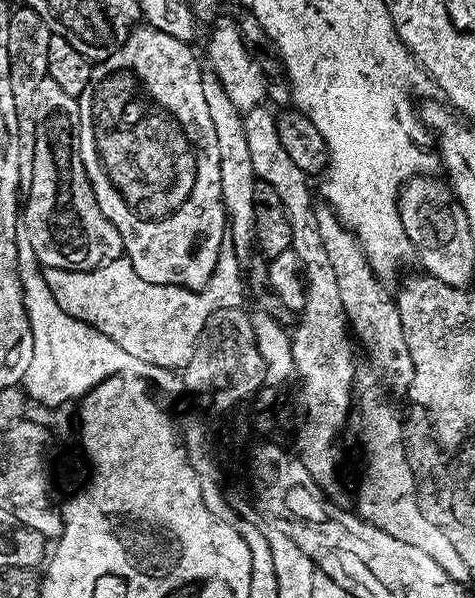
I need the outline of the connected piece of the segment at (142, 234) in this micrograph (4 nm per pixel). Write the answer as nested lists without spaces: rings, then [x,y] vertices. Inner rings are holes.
[[[147,24],[134,28],[125,35],[114,54],[100,59],[93,67],[91,83],[95,84],[95,90],[97,86],[97,115],[89,119],[88,97],[78,98],[77,103],[81,117],[81,159],[85,165],[91,188],[95,192],[97,209],[101,210],[103,216],[107,216],[107,220],[111,220],[111,224],[115,224],[115,228],[121,233],[121,248],[124,257],[128,258],[135,272],[139,272],[143,280],[147,280],[147,284],[182,286],[184,290],[200,292],[209,285],[213,270],[217,266],[217,257],[227,238],[227,219],[223,204],[223,184],[219,174],[219,140],[215,140],[215,124],[211,124],[211,112],[207,112],[207,100],[203,100],[203,84],[201,83],[203,66],[197,63],[193,48],[190,43],[175,40],[175,36],[167,36],[167,32],[153,30]],[[141,170],[146,170],[145,182],[149,185],[149,190],[140,190],[137,187],[141,182]]]

